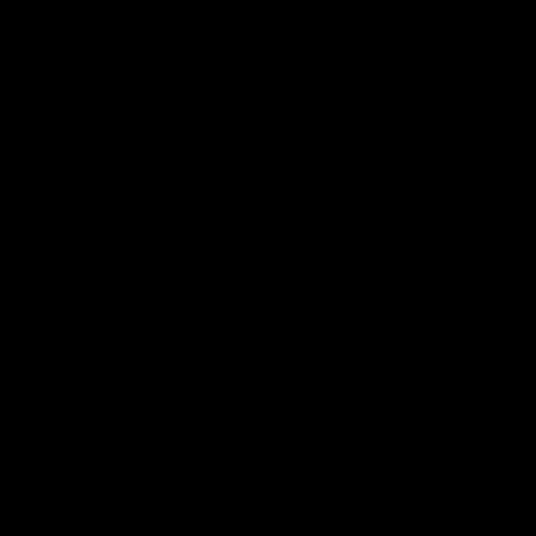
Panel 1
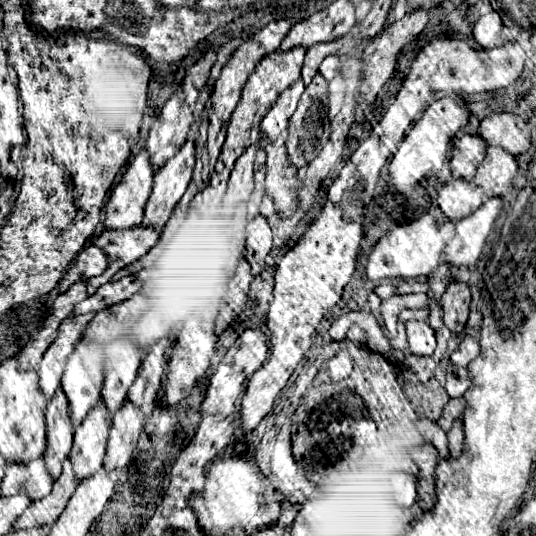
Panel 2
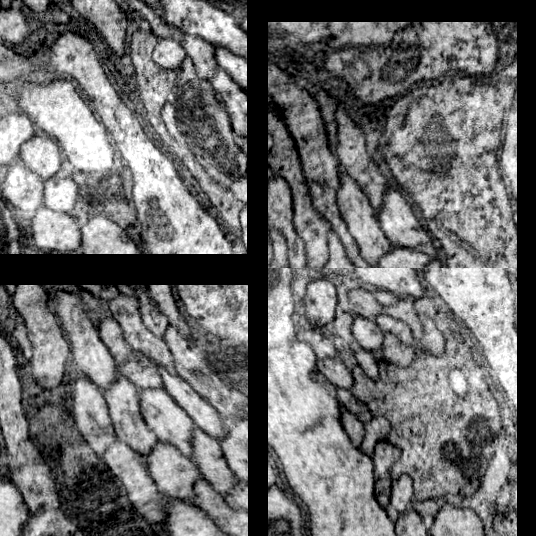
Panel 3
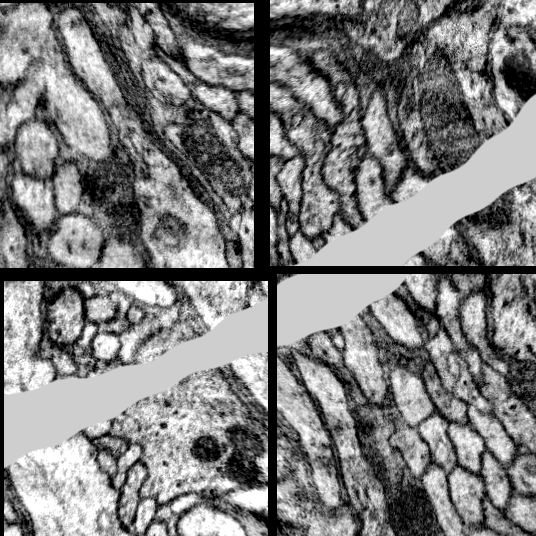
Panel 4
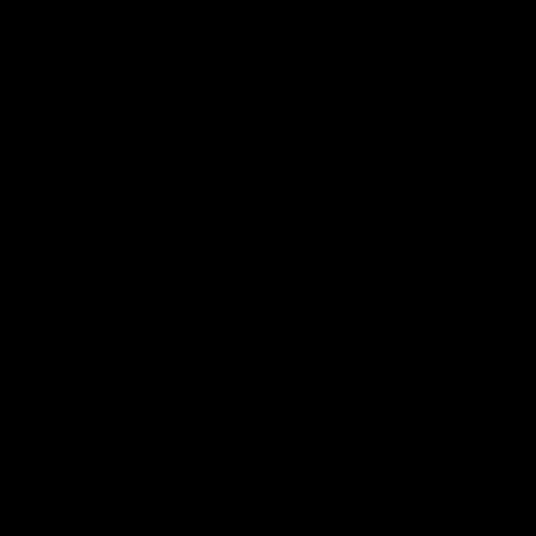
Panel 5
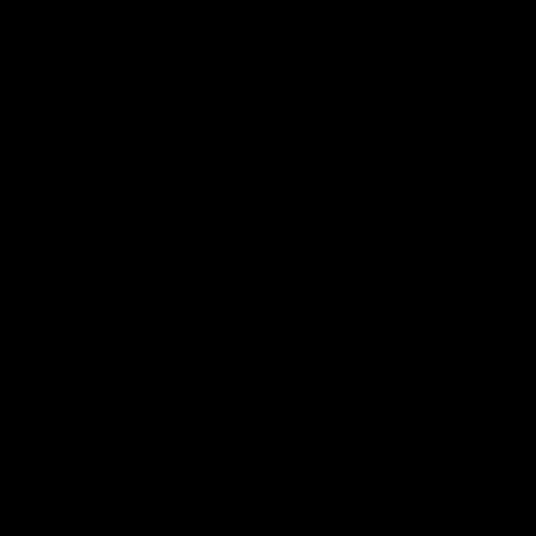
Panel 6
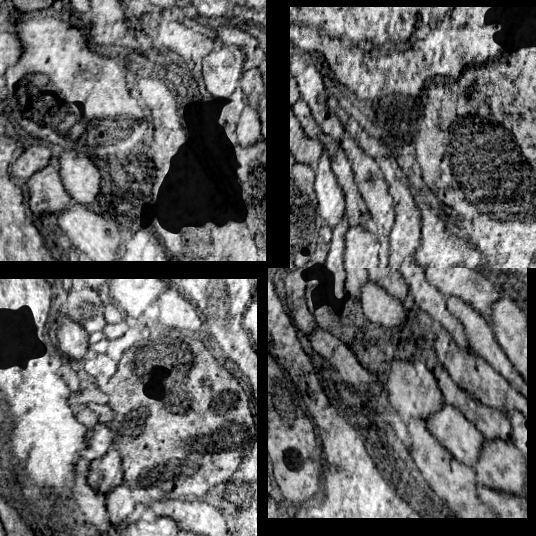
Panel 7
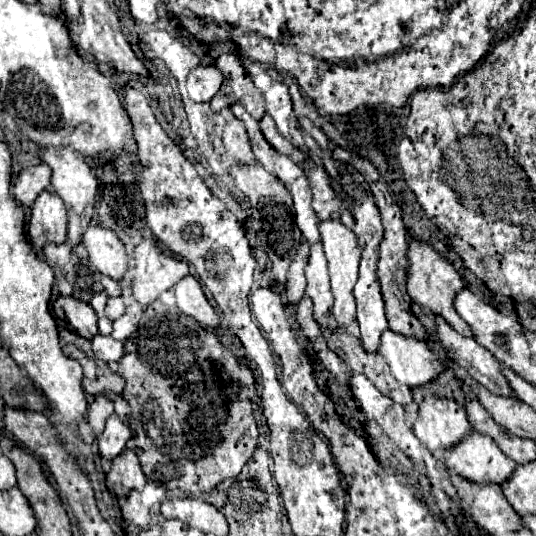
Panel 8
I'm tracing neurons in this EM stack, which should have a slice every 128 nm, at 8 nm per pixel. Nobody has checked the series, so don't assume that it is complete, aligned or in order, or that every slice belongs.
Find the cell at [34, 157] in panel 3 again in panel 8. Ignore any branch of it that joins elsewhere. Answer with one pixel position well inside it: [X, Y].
[49, 224]

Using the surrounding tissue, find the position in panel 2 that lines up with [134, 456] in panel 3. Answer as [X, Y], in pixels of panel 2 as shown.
[106, 447]

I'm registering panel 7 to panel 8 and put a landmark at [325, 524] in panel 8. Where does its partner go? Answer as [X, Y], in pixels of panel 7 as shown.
[314, 498]

